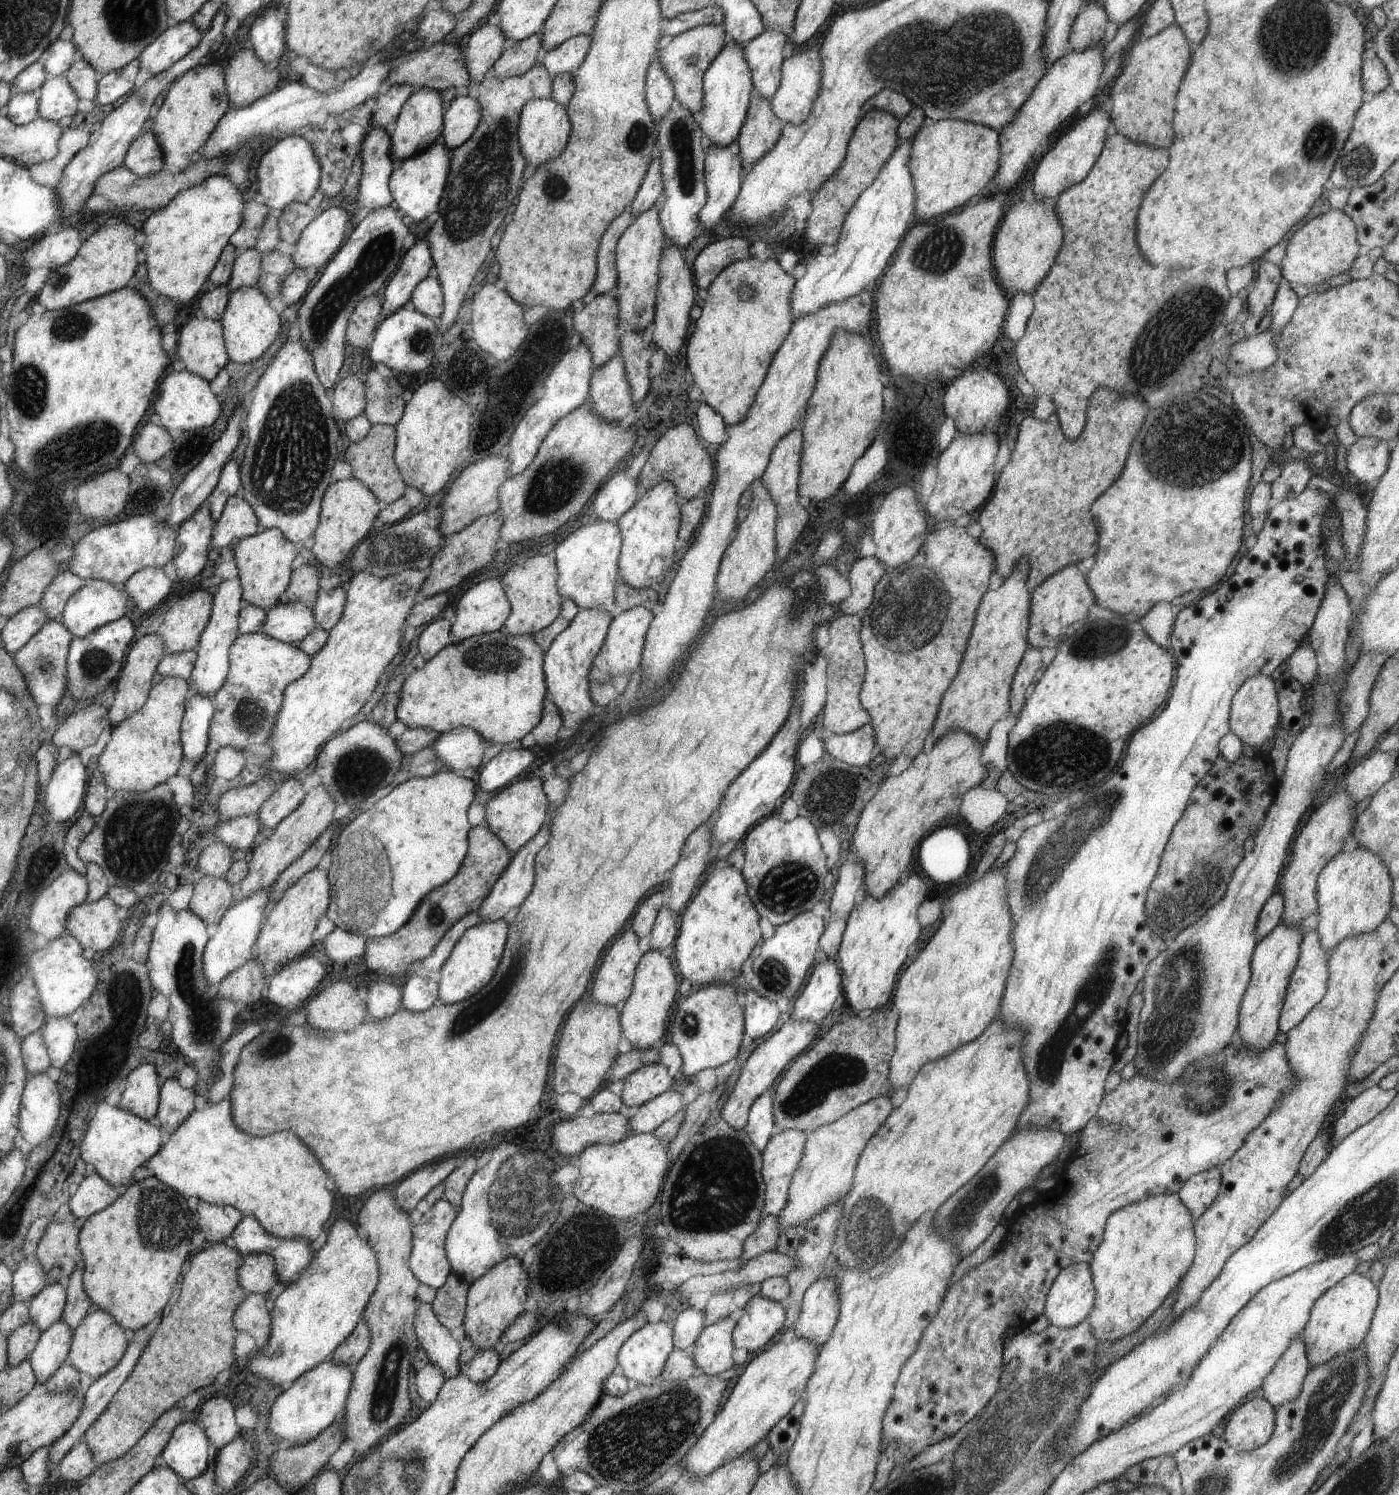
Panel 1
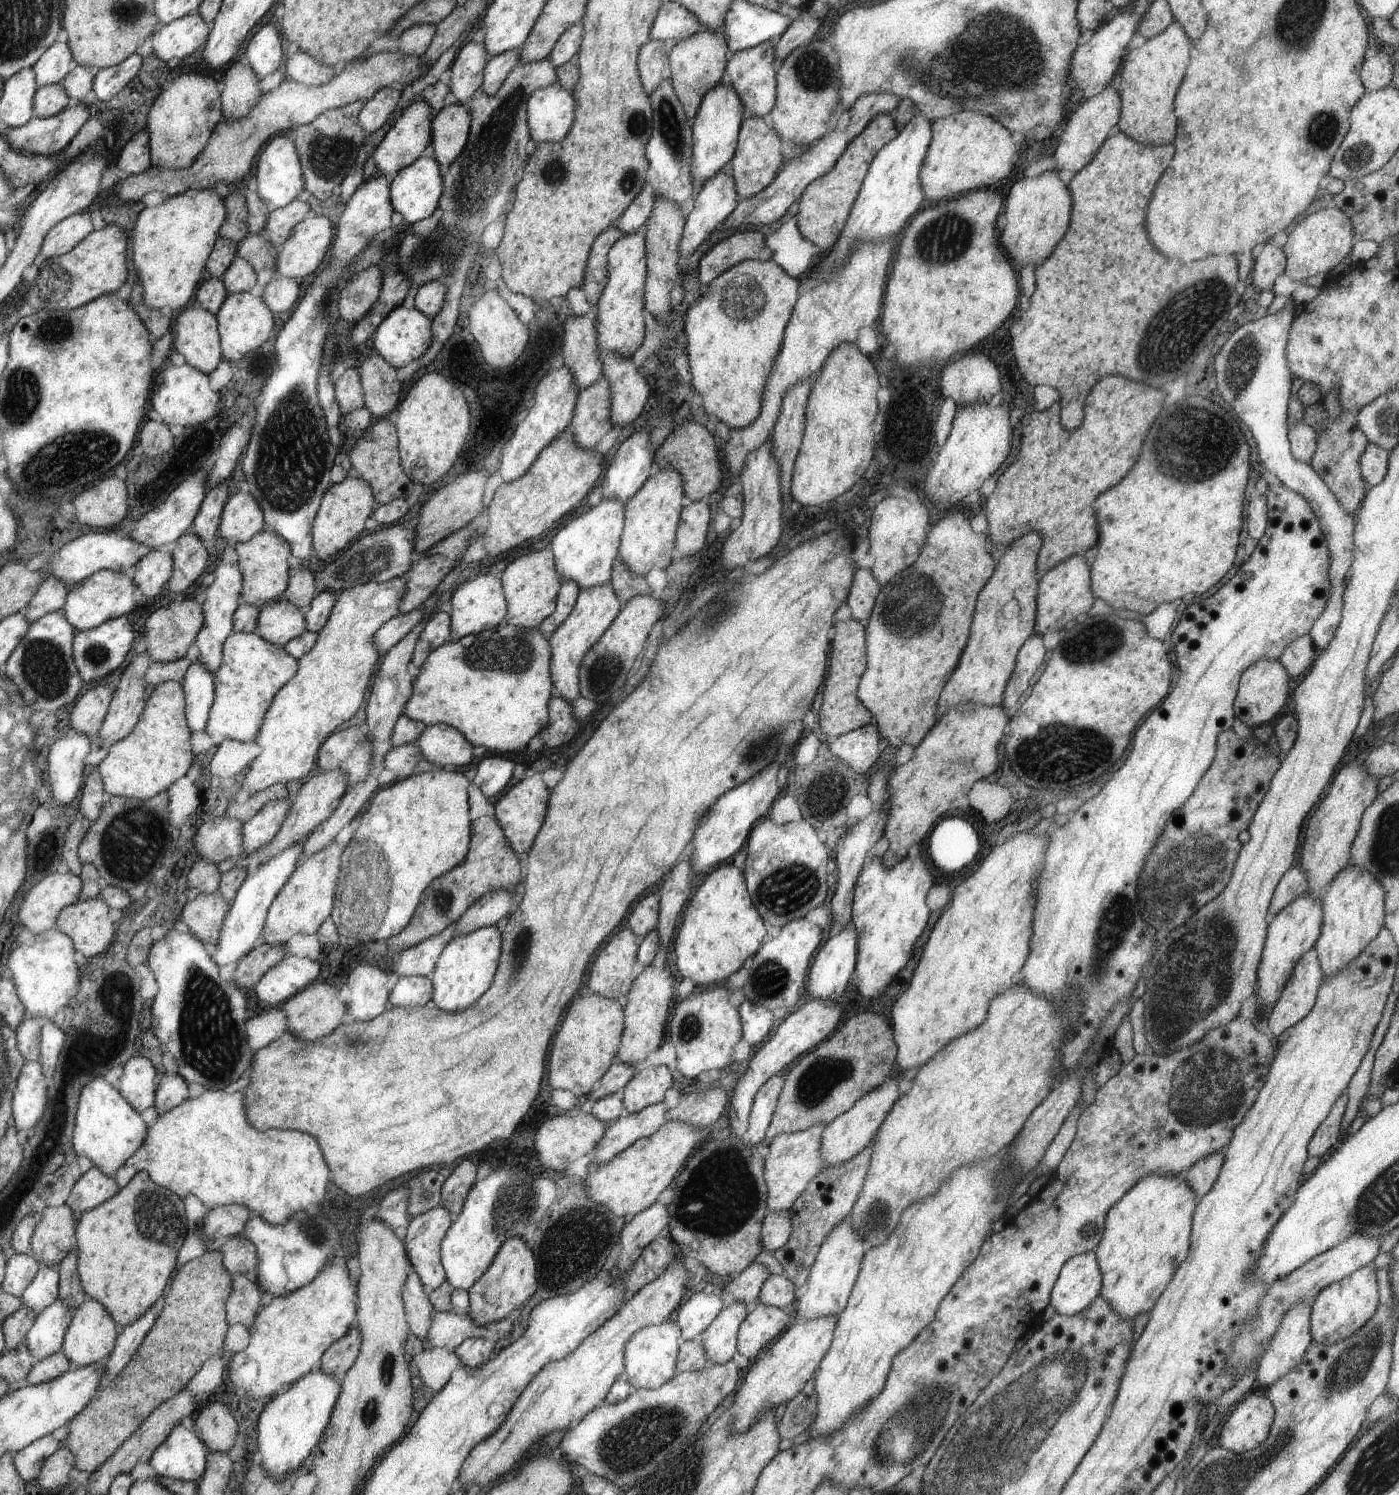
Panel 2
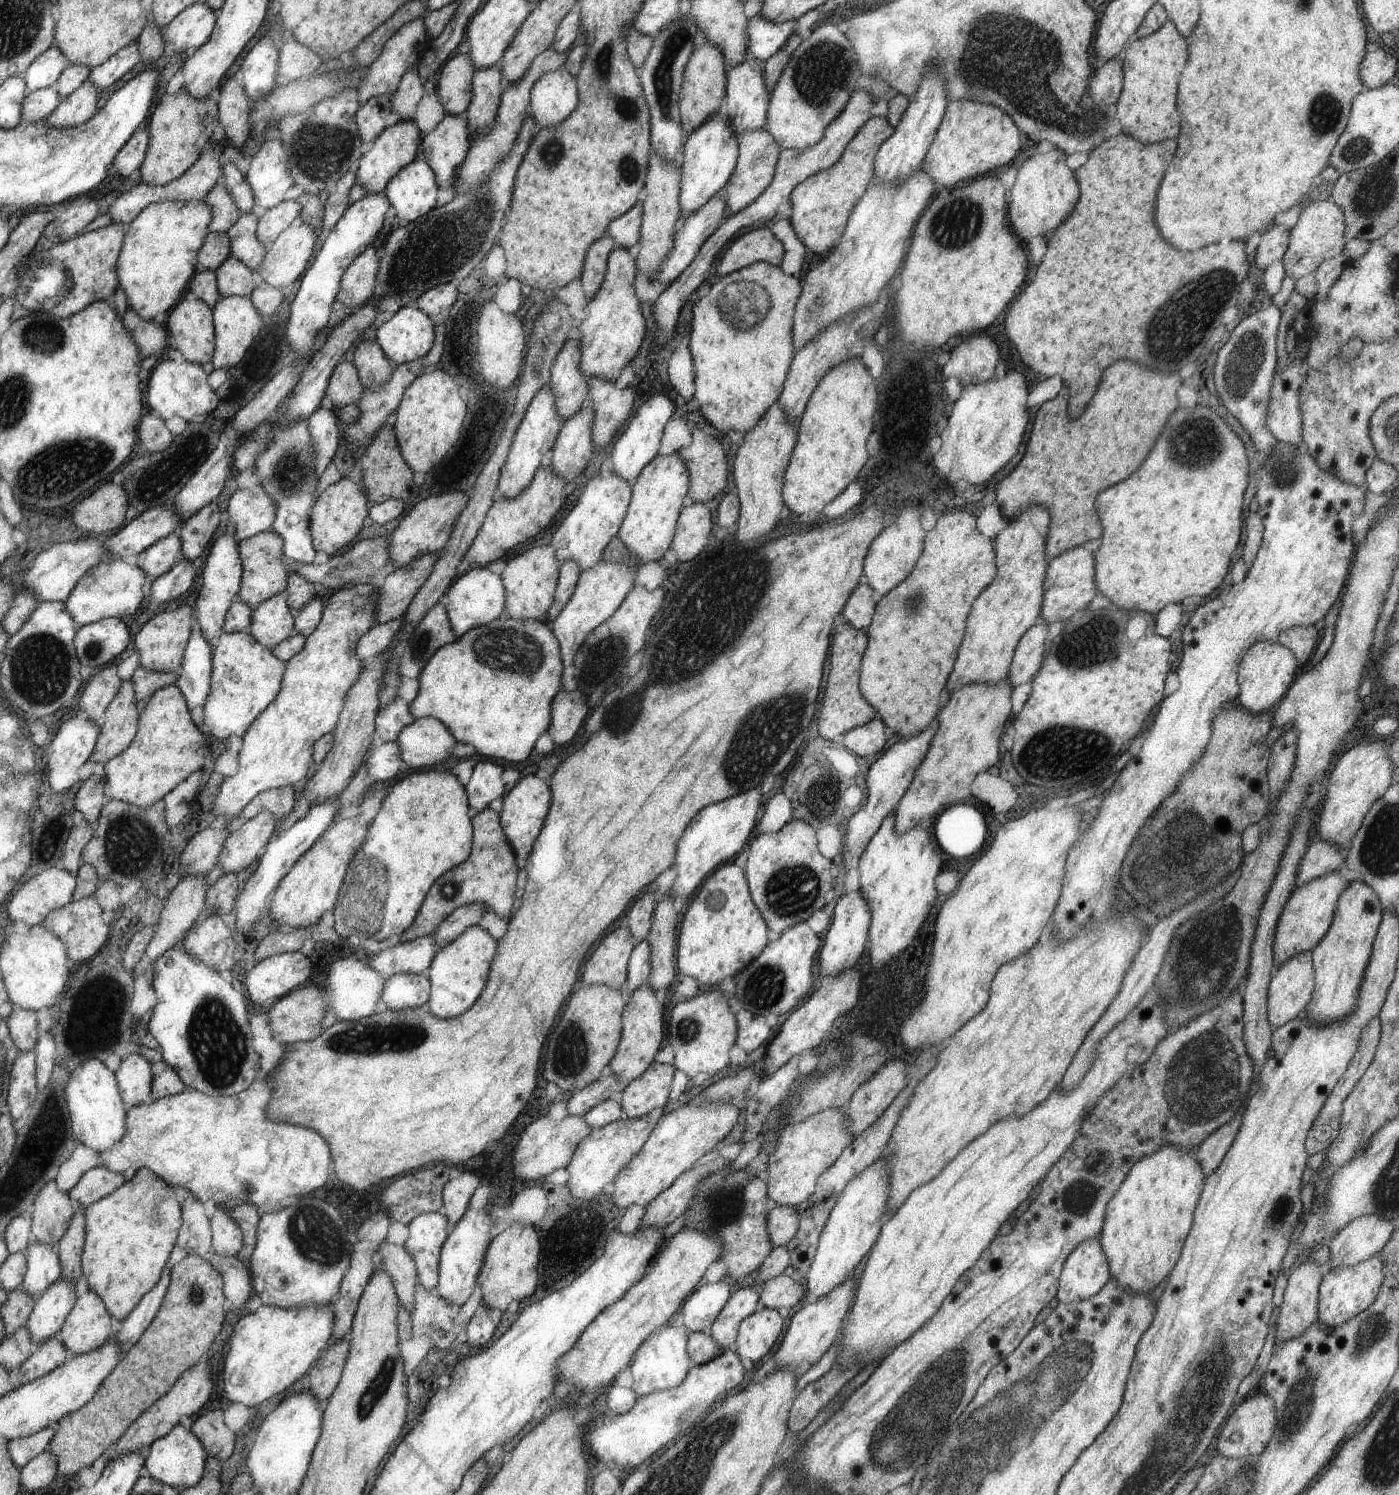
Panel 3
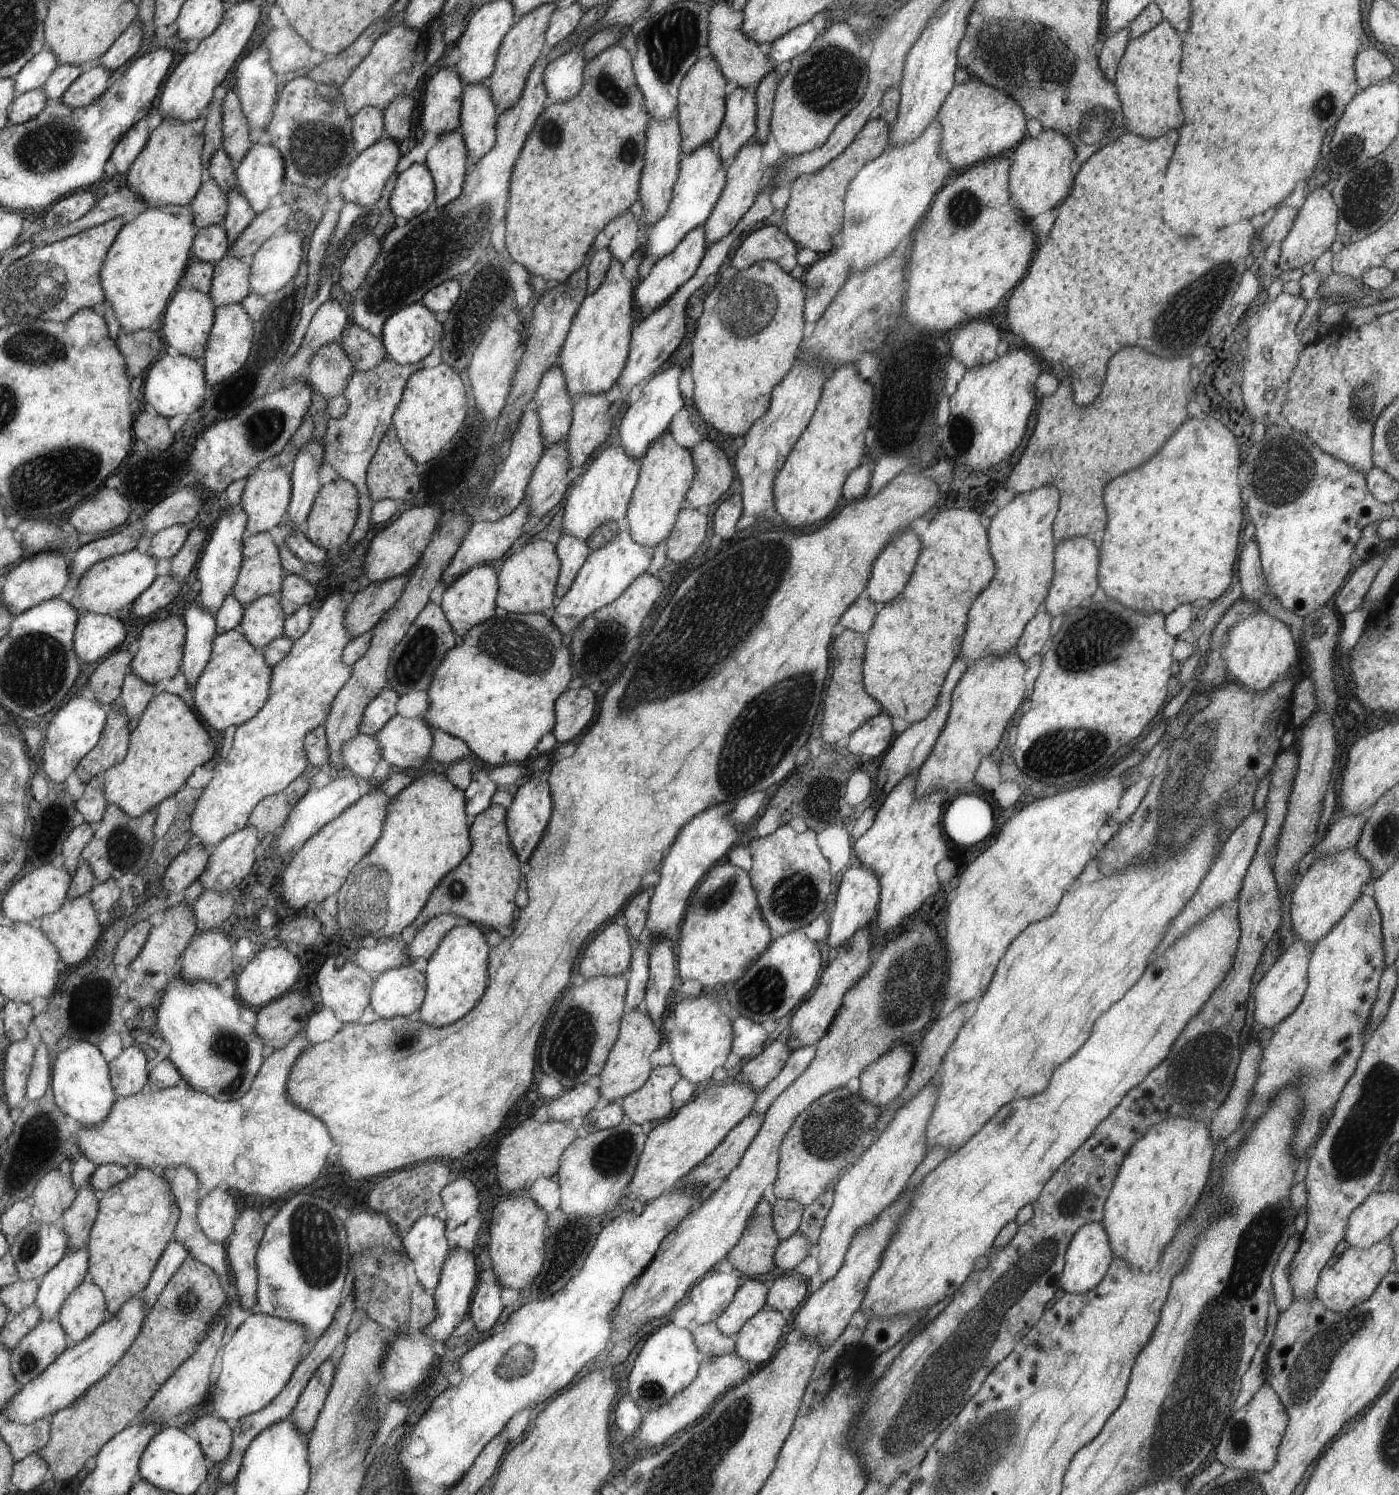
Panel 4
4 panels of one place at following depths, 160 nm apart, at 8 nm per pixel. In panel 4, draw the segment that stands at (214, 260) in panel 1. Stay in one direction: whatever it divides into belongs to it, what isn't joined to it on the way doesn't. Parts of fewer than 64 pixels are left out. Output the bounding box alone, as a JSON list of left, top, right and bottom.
[101,205,195,332]

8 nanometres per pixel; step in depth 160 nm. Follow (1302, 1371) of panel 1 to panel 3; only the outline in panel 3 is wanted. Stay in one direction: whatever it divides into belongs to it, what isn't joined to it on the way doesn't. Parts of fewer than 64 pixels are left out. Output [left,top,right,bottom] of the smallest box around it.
[1275,1260,1323,1347]

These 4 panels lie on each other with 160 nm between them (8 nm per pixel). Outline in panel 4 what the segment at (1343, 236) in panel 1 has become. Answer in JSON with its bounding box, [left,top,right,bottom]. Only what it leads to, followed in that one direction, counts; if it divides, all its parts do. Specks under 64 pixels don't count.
[1277,188,1338,272]

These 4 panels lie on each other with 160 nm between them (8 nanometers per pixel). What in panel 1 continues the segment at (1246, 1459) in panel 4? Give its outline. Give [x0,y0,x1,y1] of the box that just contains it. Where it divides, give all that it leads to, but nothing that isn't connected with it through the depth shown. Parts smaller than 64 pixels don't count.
[1220,1397,1276,1452]

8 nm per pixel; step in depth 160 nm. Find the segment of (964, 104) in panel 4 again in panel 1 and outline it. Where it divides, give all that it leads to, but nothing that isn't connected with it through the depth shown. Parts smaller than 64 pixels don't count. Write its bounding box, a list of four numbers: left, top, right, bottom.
[909,119,1000,222]

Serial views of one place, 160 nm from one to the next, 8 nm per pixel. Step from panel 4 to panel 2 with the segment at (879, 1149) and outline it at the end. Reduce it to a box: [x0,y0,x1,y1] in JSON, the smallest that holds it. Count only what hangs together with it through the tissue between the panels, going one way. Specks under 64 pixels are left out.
[795,1219,866,1320]

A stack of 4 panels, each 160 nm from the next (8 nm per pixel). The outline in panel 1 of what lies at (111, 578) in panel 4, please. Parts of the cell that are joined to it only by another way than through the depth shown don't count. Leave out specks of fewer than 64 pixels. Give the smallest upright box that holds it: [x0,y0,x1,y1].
[61,579,128,638]

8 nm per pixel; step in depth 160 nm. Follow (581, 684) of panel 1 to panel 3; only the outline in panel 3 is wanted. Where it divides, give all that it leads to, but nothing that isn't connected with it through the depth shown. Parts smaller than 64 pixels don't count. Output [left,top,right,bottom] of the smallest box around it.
[551,556,640,667]

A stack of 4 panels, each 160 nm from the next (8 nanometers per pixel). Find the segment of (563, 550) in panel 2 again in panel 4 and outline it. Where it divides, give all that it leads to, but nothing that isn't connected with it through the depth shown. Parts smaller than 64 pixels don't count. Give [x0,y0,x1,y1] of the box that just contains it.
[562,444,642,541]

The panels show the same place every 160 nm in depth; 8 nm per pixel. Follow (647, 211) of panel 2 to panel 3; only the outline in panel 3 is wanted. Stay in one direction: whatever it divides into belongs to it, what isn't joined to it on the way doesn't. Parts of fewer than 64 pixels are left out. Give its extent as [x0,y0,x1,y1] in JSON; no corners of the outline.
[608,199,644,248]

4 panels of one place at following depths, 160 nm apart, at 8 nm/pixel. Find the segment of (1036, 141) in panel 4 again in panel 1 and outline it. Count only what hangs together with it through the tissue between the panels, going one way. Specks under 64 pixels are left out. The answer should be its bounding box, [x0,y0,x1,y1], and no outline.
[992,199,1062,294]

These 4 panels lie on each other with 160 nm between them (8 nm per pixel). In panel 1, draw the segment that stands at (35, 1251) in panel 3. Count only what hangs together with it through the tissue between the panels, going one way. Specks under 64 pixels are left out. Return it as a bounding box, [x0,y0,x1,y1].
[29,1282,68,1333]

